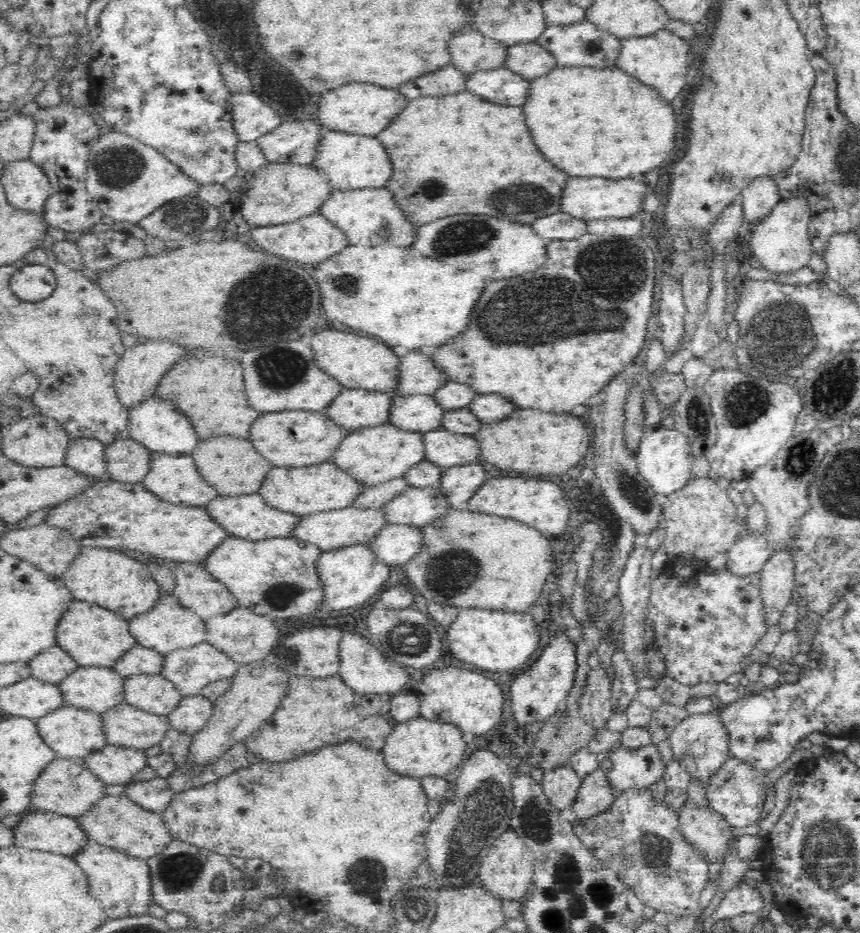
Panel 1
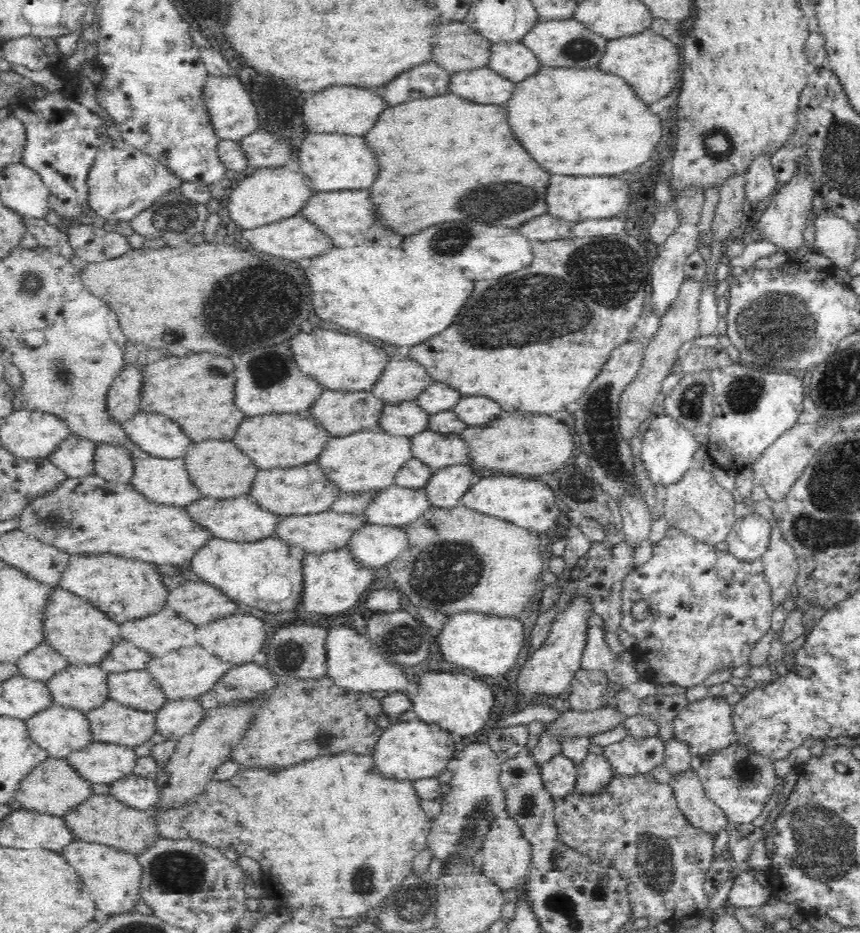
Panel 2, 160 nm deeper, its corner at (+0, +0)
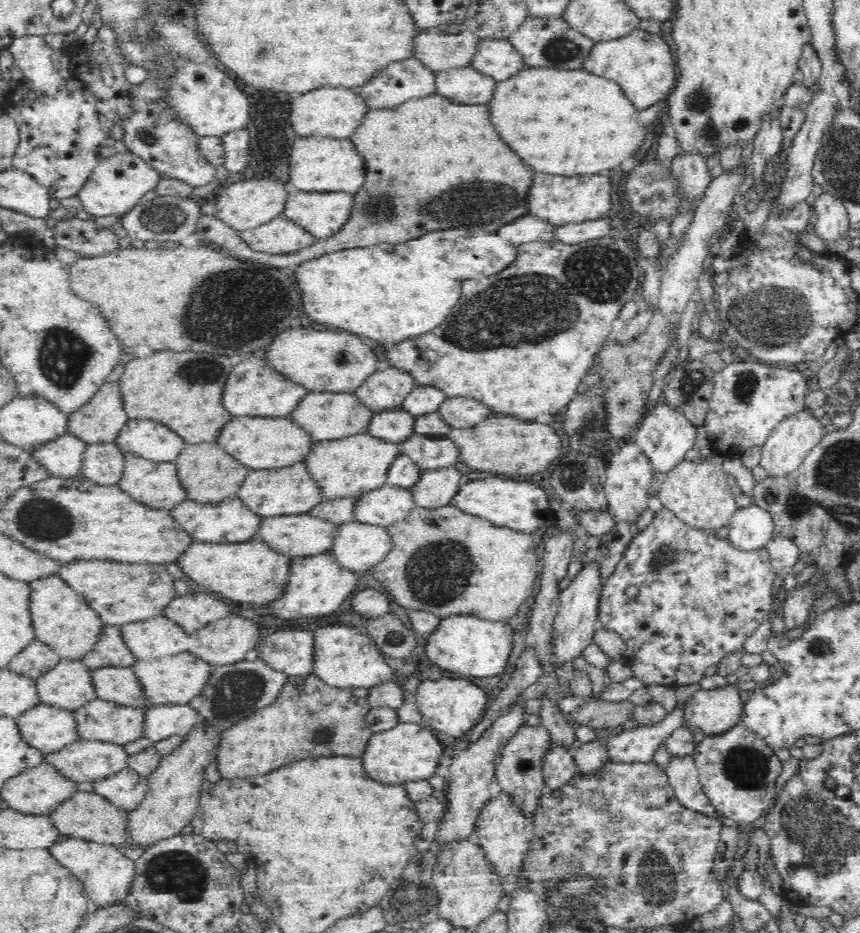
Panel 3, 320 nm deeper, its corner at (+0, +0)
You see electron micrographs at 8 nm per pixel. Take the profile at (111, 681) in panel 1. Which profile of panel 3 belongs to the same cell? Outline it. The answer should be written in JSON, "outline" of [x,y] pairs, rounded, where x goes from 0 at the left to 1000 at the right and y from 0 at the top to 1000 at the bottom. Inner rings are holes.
{"outline":[[[71,707],[41,729],[48,753],[81,761],[107,753],[113,748],[107,720],[95,708]]]}

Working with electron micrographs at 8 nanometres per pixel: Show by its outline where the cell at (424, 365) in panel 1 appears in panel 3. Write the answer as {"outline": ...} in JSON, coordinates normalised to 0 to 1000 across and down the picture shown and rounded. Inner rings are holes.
{"outline":[[[453,391],[444,399],[435,399],[412,421],[423,434],[441,443],[451,438],[465,438],[472,424],[486,413],[477,399]]]}

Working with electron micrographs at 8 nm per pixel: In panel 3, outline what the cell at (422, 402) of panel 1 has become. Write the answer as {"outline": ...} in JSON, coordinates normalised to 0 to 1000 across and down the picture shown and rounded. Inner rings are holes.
{"outline":[[[451,438],[433,446],[427,463],[442,471],[466,475],[483,464],[481,454],[484,446],[472,438]]]}

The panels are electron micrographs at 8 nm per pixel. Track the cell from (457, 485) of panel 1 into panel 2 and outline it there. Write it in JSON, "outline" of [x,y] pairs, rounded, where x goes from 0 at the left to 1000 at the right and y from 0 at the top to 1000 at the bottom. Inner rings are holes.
{"outline":[[[529,497],[519,502],[509,503],[503,506],[502,512],[498,514],[498,519],[493,524],[498,526],[498,535],[503,542],[509,544],[528,544],[536,540],[540,531],[543,529],[547,522],[553,516],[551,504],[544,497]]]}

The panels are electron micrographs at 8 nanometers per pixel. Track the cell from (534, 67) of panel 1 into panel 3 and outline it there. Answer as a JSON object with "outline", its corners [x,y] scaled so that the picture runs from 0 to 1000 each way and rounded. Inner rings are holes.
{"outline":[[[559,42],[556,58],[547,70],[584,88],[613,72],[609,61],[591,42]]]}

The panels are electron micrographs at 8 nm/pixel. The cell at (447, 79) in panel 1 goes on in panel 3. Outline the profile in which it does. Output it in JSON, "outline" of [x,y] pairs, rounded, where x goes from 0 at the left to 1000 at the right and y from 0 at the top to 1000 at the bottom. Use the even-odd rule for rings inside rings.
{"outline":[[[486,61],[474,62],[467,66],[453,69],[447,77],[437,79],[430,88],[421,94],[412,94],[410,99],[423,105],[431,117],[459,116],[474,107],[488,106],[508,100],[508,77],[495,72]]]}

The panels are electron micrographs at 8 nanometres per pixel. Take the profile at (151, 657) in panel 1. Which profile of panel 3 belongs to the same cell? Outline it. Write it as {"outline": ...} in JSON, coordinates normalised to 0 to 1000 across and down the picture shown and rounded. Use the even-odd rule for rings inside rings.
{"outline":[[[121,670],[113,692],[95,703],[94,708],[107,718],[126,714],[151,716],[160,710],[160,704],[145,690],[140,672]]]}

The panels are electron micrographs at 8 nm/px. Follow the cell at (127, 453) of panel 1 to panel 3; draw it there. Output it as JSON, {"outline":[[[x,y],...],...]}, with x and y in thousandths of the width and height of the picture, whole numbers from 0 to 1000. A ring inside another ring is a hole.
{"outline":[[[112,473],[98,484],[95,508],[117,520],[137,519],[145,504],[145,491],[135,474]]]}

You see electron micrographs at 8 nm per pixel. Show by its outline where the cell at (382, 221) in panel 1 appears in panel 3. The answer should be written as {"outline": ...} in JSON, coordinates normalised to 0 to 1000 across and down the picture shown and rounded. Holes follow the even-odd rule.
{"outline":[[[337,204],[328,232],[353,242],[371,256],[386,255],[399,247],[412,225],[412,209],[401,206]]]}

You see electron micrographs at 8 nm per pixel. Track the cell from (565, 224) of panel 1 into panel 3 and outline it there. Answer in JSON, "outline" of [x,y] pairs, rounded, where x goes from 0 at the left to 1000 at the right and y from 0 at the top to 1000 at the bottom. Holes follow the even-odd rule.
{"outline":[[[612,229],[583,243],[578,250],[602,264],[613,259],[640,259],[645,256],[647,247],[641,238]]]}

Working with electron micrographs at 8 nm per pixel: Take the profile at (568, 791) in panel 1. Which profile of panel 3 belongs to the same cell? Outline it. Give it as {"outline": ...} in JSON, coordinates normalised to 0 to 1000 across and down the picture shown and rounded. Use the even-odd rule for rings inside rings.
{"outline":[[[641,800],[631,812],[631,833],[641,847],[649,847],[669,834],[672,820],[665,806],[653,800]]]}

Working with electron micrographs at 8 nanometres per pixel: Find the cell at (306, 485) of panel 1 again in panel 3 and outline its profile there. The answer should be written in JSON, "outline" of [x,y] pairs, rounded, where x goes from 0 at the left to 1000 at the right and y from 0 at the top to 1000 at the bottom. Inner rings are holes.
{"outline":[[[353,494],[330,502],[294,503],[279,521],[277,533],[306,554],[356,551],[376,537],[374,522],[358,506]]]}

